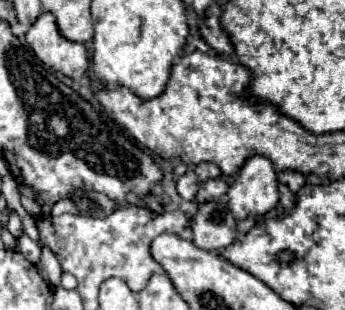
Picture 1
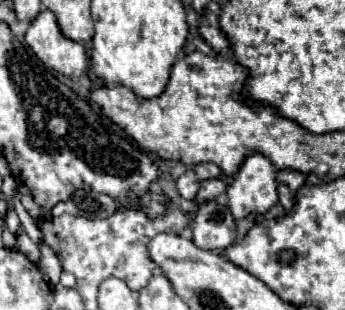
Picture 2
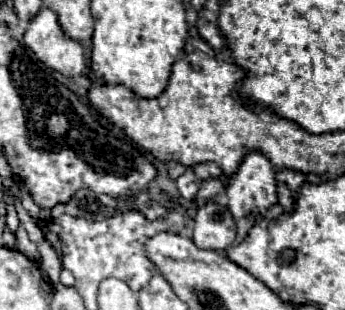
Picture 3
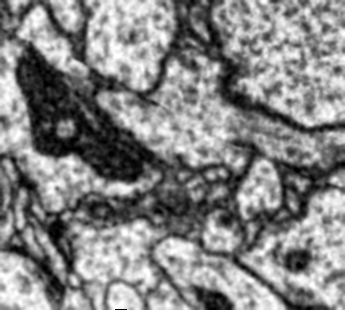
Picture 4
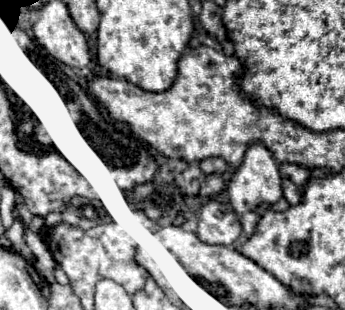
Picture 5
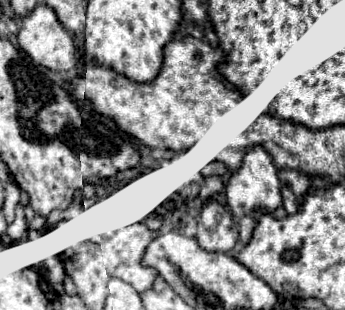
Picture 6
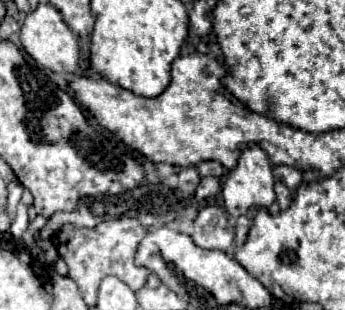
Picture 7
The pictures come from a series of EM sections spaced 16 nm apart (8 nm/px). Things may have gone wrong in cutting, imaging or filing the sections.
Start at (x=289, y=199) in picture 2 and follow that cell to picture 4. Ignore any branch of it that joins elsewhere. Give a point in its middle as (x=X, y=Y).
(x=293, y=201)

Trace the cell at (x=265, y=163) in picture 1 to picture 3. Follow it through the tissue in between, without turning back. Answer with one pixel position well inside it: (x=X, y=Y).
(x=253, y=190)

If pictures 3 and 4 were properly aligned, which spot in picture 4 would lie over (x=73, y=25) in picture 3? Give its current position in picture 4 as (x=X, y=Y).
(x=65, y=21)

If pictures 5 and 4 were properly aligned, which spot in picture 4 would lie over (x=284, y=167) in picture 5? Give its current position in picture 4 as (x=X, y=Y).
(x=287, y=175)

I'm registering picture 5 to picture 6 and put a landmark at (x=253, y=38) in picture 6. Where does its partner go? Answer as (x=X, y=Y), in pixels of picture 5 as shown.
(x=270, y=48)

